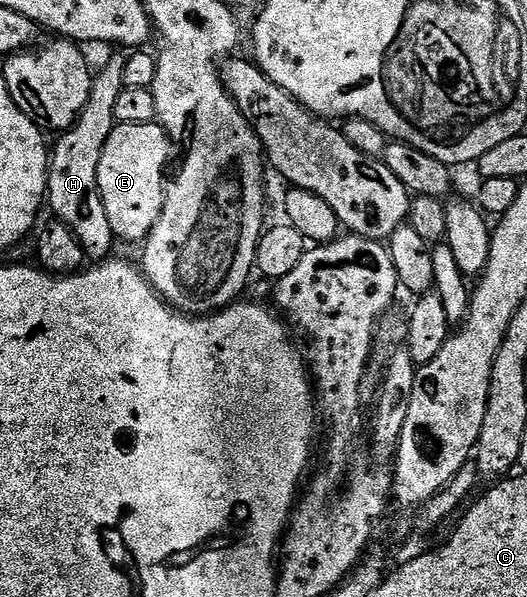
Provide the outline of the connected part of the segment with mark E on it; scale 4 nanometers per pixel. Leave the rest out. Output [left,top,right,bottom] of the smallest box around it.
[98,122,171,244]

